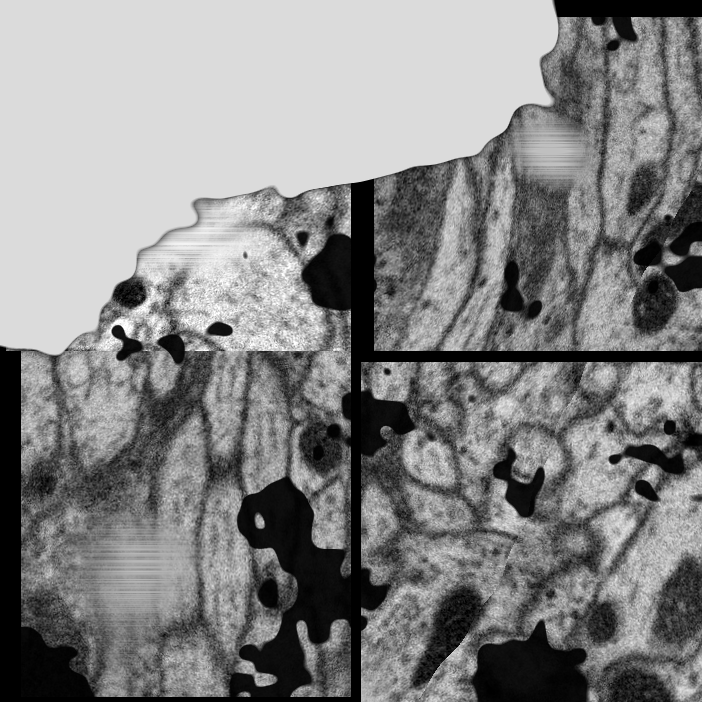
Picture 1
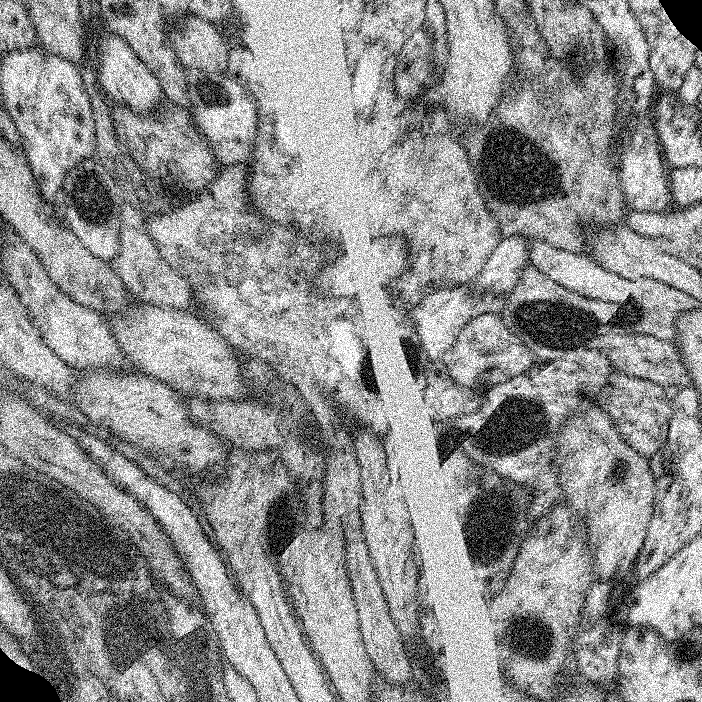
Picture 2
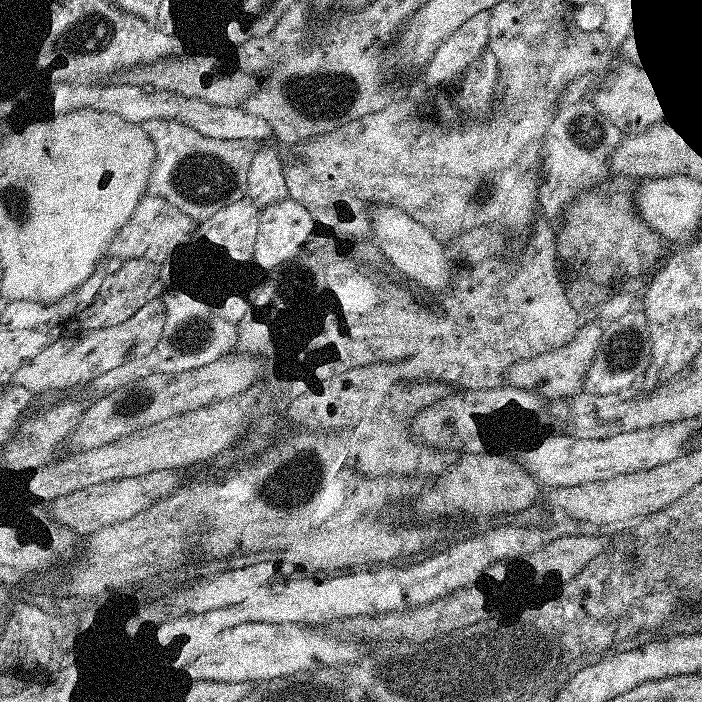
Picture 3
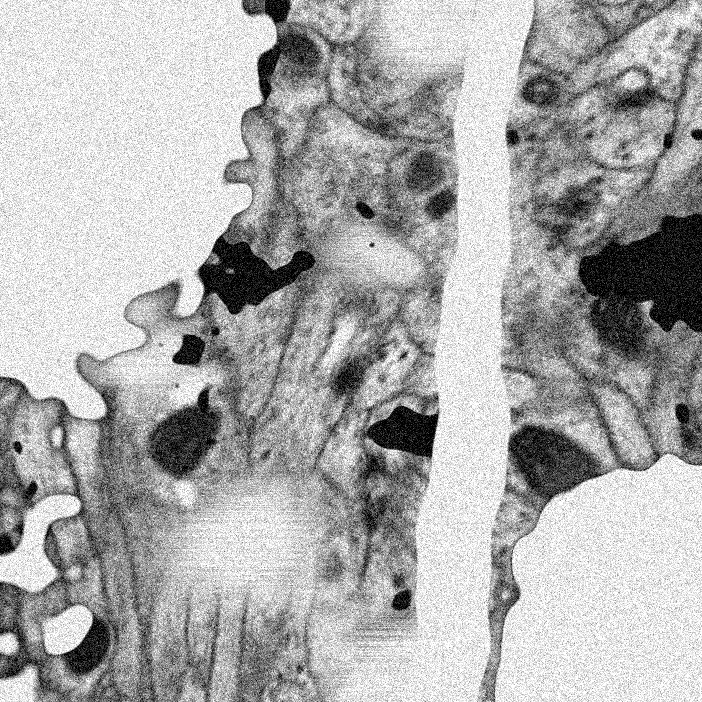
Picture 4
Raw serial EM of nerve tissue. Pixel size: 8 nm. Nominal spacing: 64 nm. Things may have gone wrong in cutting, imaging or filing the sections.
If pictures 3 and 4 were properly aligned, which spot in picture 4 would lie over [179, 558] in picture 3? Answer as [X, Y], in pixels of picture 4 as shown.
[144, 555]

